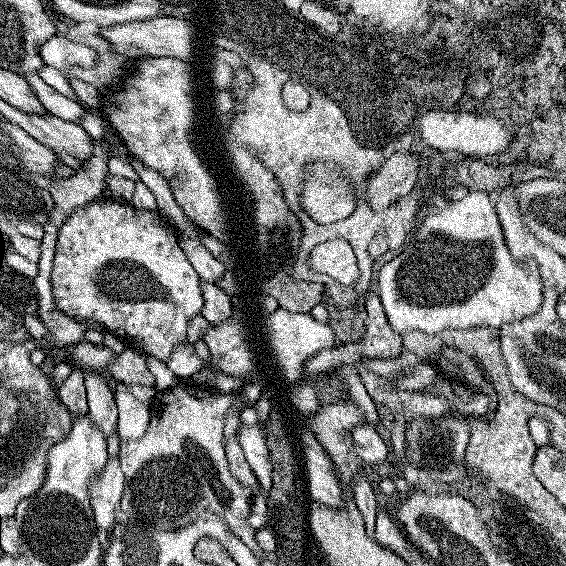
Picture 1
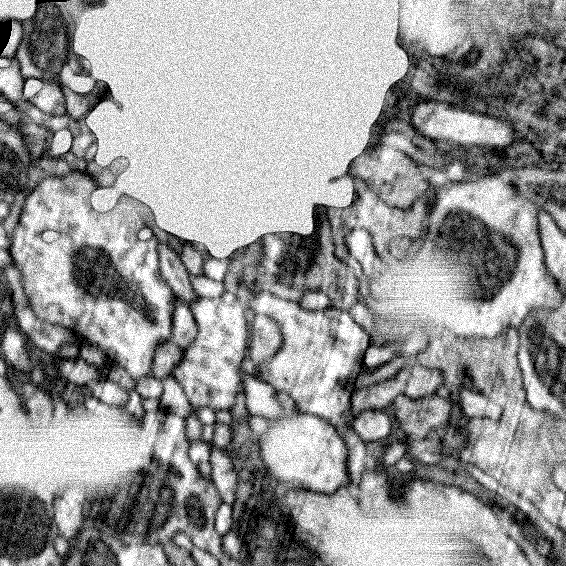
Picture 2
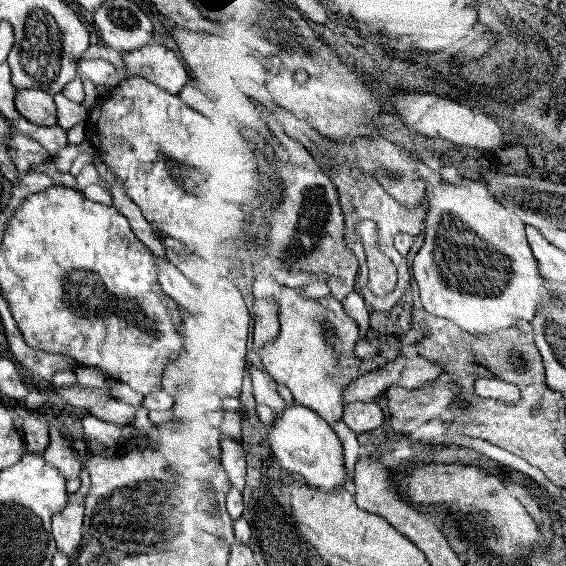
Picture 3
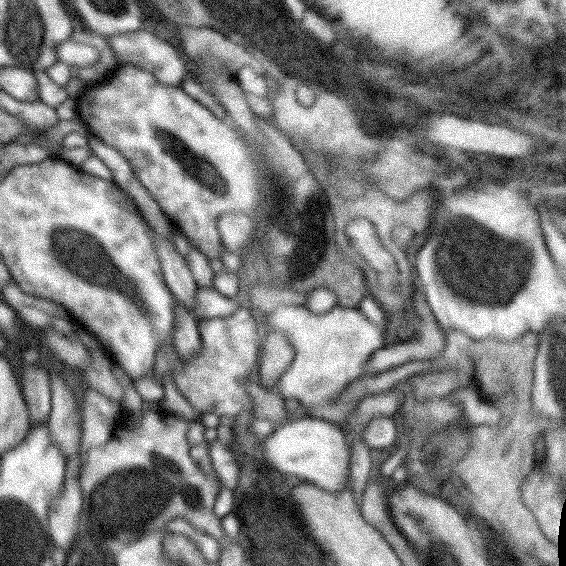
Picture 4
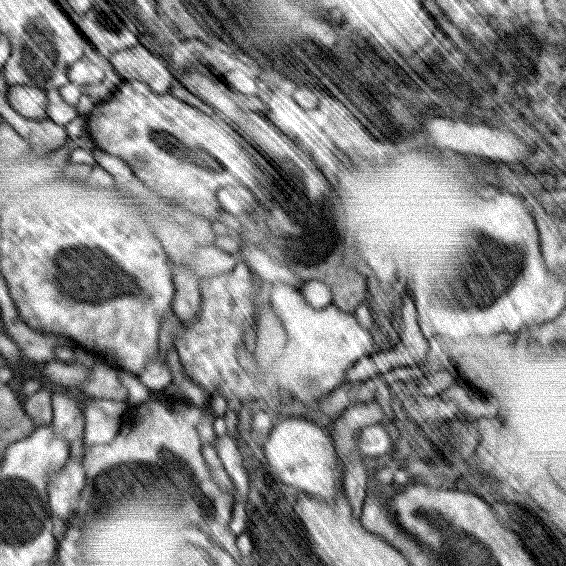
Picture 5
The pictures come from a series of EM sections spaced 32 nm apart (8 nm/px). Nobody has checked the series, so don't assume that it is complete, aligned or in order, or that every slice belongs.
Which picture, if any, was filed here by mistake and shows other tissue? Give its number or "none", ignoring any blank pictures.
none

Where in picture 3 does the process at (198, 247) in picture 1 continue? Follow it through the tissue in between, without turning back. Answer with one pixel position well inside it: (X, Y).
(174, 284)

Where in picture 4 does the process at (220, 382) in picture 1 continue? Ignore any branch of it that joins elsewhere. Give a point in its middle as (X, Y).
(176, 404)

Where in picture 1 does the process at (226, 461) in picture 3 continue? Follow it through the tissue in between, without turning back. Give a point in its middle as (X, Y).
(250, 437)

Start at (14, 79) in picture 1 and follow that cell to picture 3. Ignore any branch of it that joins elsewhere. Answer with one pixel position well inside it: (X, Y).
(37, 108)

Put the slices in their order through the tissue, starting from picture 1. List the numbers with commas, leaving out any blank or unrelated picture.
1, 5, 4, 2, 3

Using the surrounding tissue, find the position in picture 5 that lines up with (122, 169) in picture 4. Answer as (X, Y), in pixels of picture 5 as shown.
(123, 173)

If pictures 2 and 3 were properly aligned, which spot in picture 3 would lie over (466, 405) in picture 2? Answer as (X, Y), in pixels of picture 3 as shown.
(479, 387)

